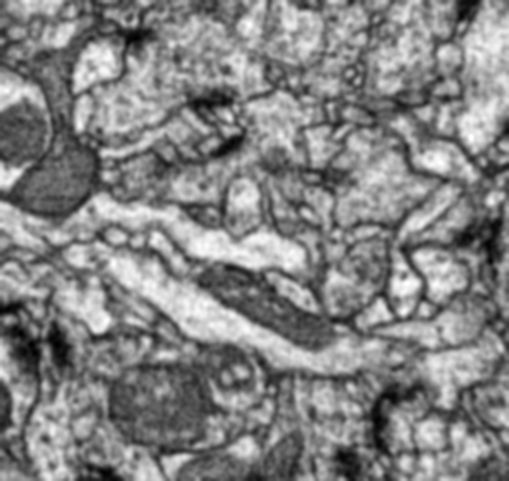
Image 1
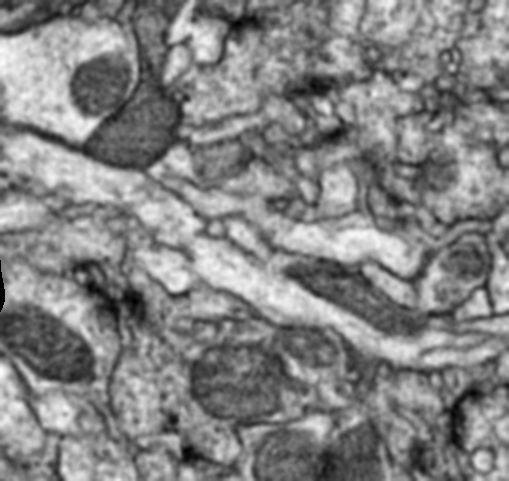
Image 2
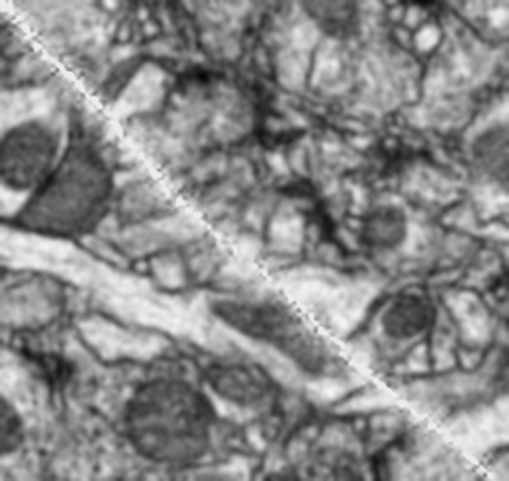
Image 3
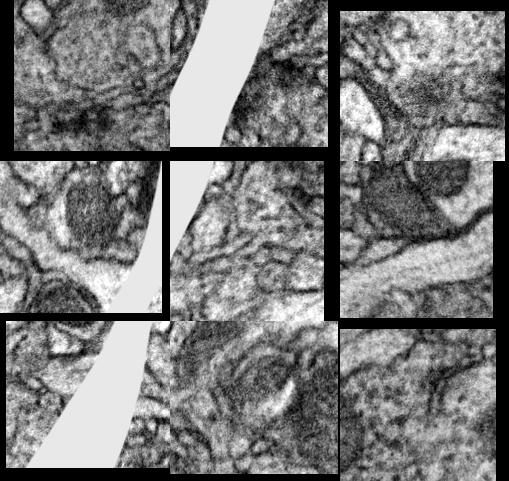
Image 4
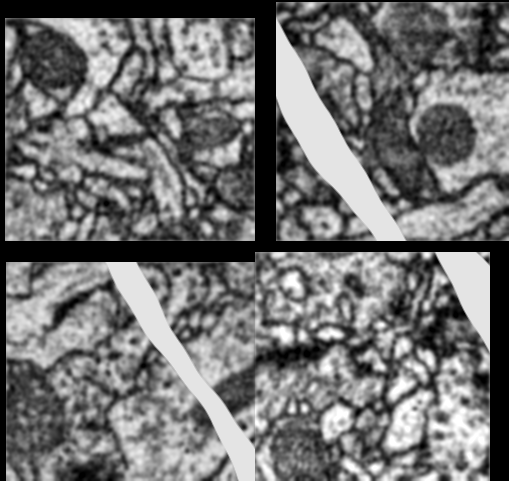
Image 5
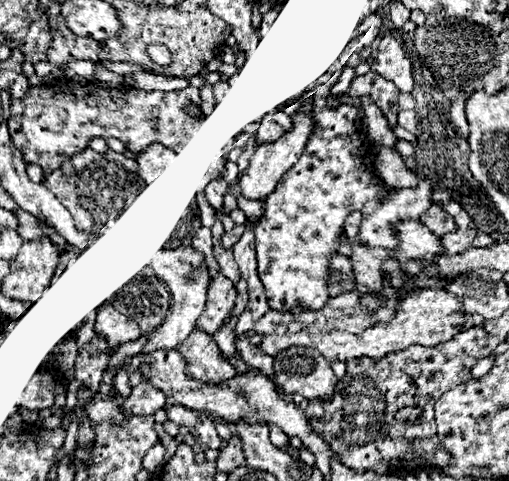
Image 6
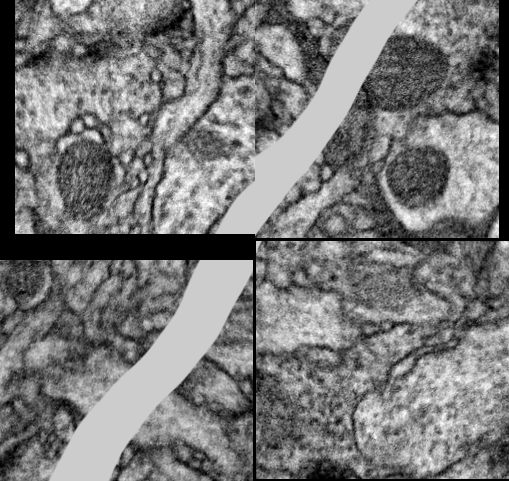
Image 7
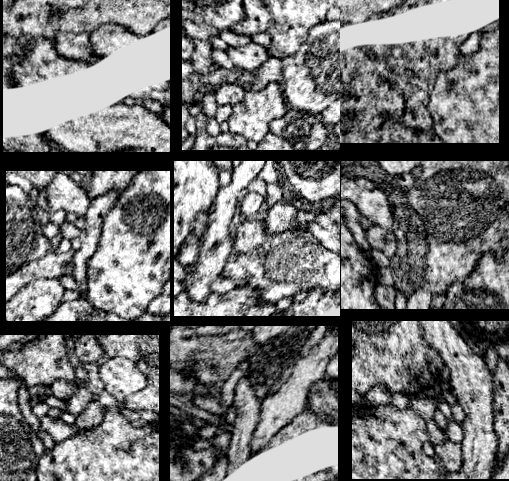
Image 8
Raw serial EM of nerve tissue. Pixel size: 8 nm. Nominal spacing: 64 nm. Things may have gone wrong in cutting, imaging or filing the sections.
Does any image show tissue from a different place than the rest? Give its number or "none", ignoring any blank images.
none

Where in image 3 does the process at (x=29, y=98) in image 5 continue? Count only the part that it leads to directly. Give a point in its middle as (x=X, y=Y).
(x=416, y=360)

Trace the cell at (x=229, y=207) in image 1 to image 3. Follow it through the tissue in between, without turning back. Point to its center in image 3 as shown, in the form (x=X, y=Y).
(x=286, y=225)

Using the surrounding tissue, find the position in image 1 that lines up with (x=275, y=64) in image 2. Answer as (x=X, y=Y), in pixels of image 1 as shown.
(x=176, y=74)

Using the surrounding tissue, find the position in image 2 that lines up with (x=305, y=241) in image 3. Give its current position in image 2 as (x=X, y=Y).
(x=355, y=192)

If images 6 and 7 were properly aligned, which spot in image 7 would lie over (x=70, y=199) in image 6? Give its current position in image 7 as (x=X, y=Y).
(x=51, y=183)

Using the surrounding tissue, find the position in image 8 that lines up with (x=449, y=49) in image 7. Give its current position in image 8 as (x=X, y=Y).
(x=501, y=177)

